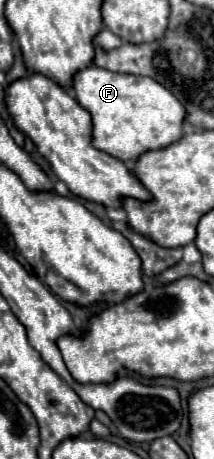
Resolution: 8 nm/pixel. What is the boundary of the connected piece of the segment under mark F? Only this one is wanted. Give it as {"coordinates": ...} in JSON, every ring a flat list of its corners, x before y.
{"coordinates":[[88,67,74,75,78,103,90,111,94,123,94,147,132,165,142,153,164,149,182,137,184,105,152,77,120,75,100,67]]}

